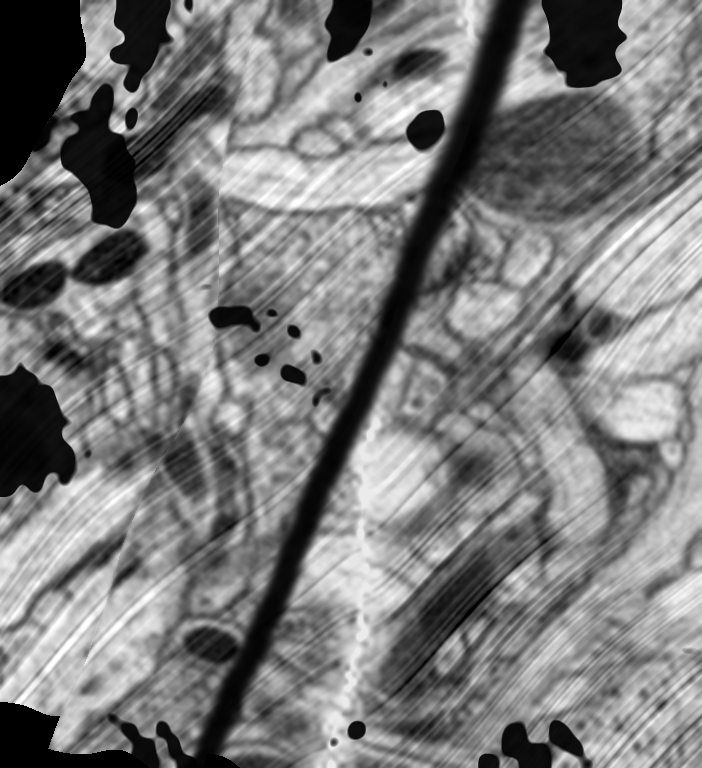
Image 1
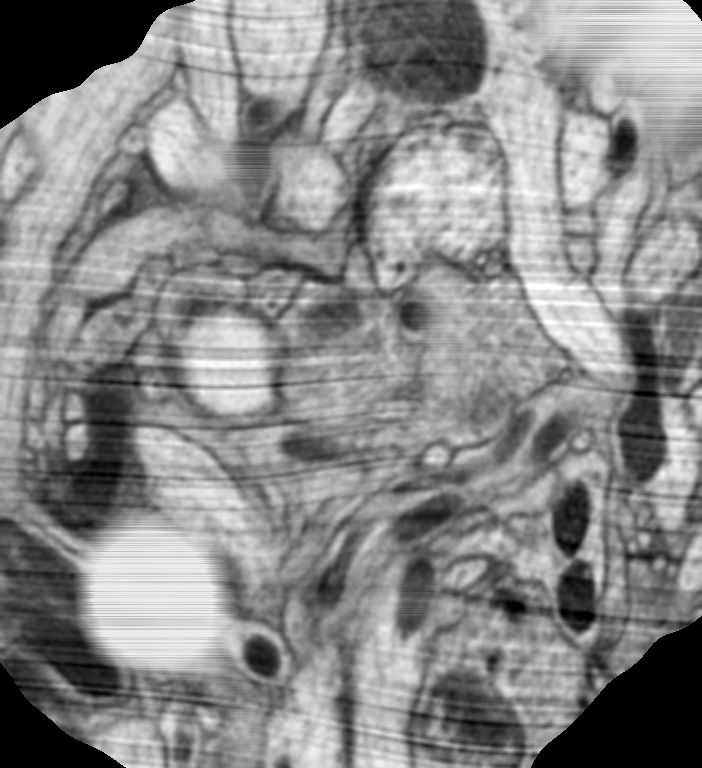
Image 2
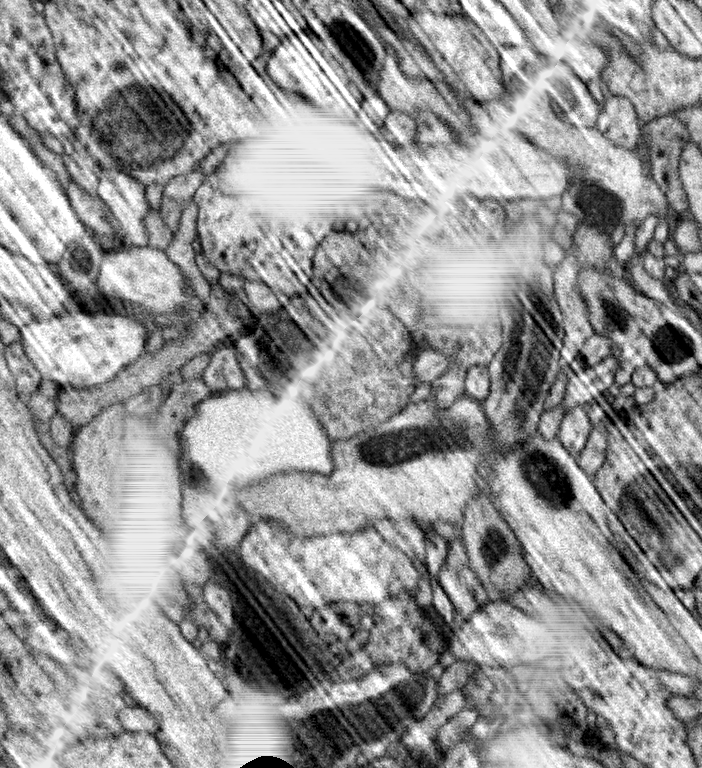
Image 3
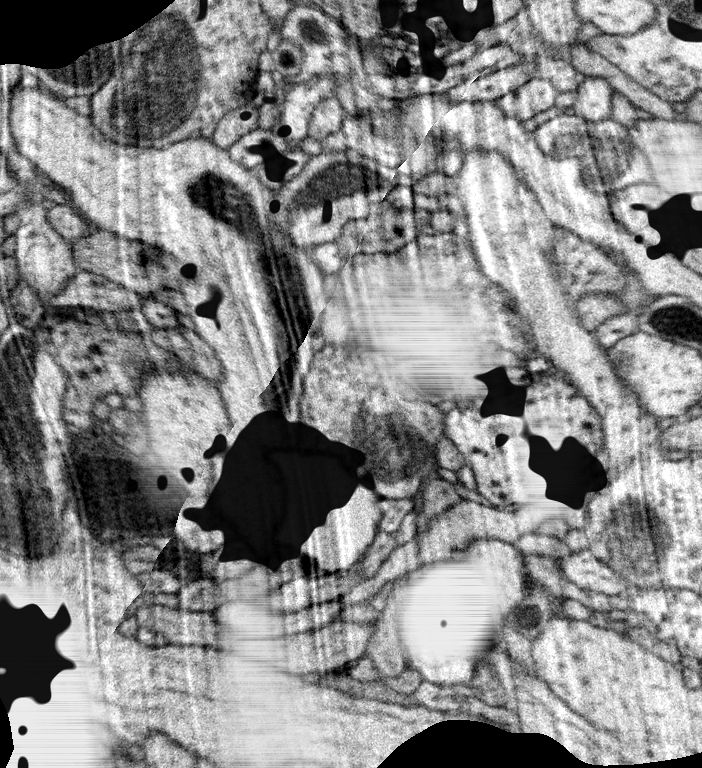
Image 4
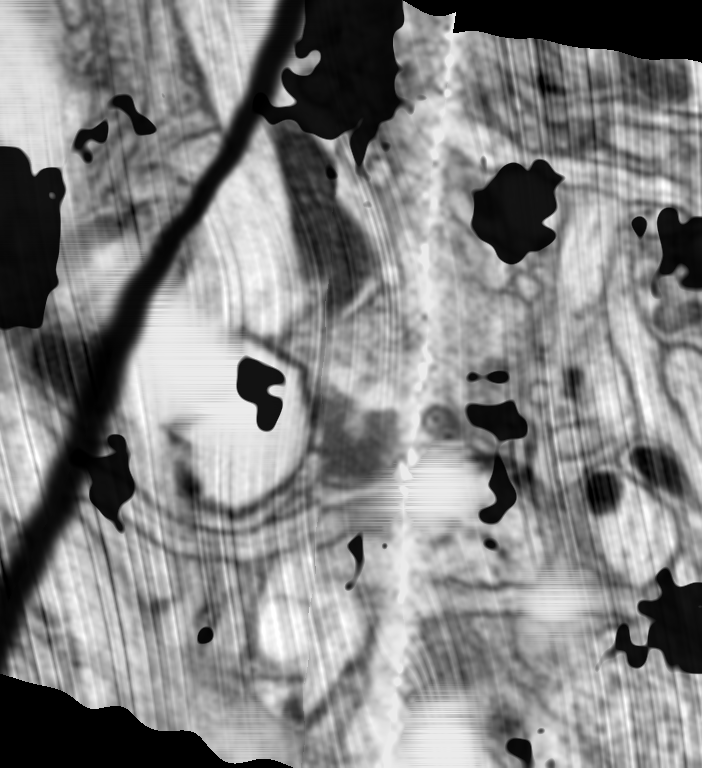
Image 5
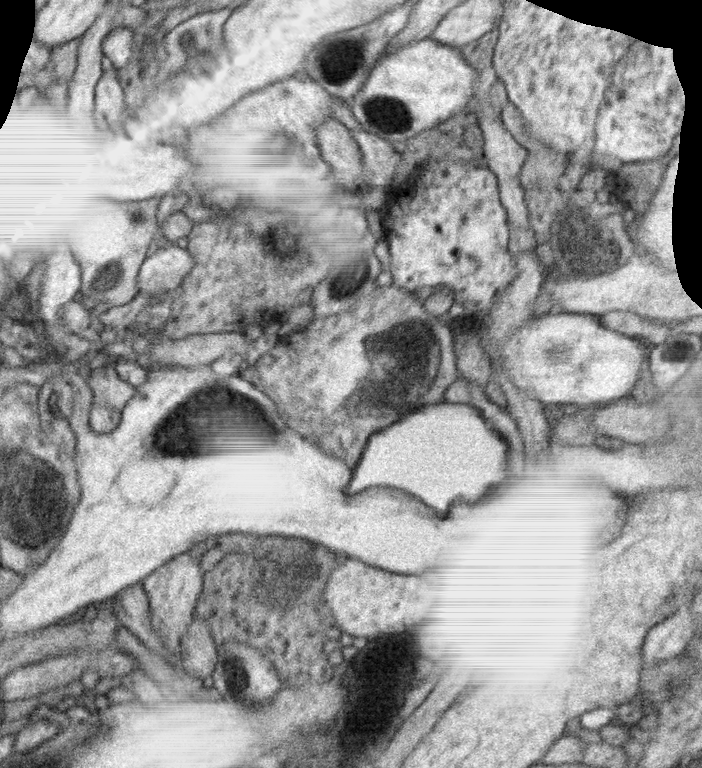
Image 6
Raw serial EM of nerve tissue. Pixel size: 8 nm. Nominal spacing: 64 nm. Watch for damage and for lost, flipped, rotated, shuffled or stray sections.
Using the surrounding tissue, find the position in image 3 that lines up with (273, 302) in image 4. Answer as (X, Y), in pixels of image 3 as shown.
(449, 449)

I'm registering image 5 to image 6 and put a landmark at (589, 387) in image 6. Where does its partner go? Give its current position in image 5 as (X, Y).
(275, 610)

